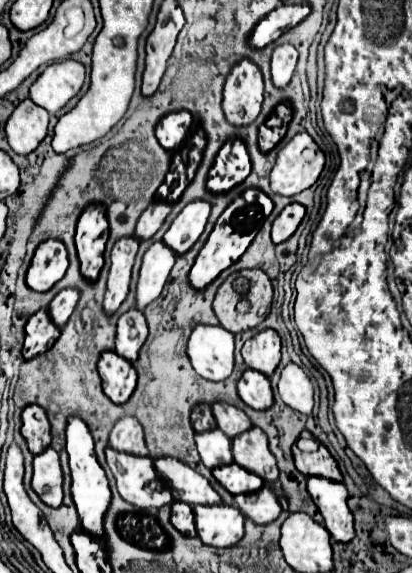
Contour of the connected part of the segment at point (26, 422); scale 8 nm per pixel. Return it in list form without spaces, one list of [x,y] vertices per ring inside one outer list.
[[[29,405],[23,411],[23,427],[21,427],[21,435],[25,437],[29,451],[33,455],[39,455],[41,451],[45,451],[51,443],[51,427],[49,427],[49,419],[45,415],[43,407],[37,405]]]

